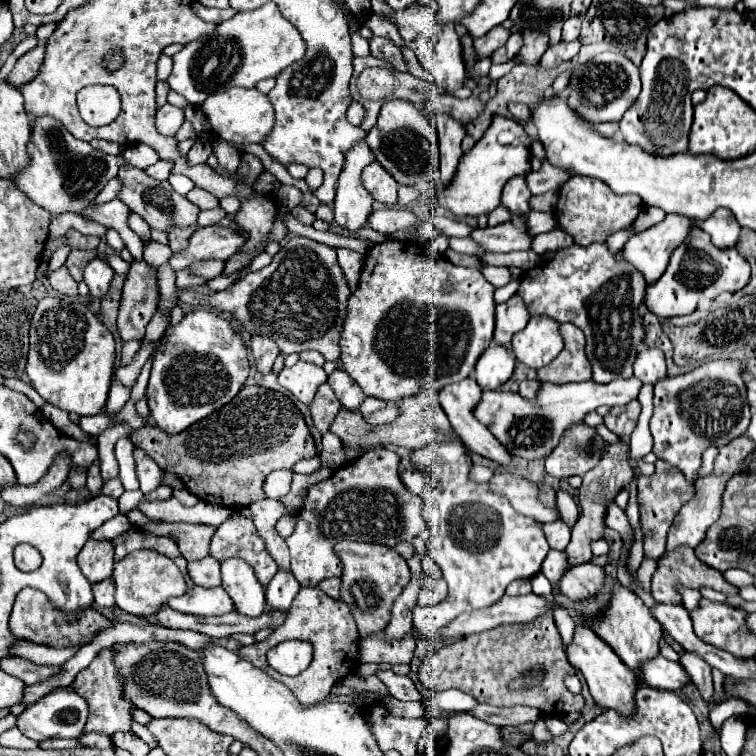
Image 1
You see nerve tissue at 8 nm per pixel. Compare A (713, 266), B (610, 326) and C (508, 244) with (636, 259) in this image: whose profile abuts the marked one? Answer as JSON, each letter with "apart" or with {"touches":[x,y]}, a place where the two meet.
{"A":{"touches":[671,254]},"B":{"touches":[631,267]},"C":"apart"}

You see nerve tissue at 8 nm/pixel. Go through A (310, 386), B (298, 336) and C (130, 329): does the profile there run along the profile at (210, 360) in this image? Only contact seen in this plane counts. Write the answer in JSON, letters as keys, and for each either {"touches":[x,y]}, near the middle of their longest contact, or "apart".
{"A":"apart","B":{"touches":[219,313]},"C":"apart"}

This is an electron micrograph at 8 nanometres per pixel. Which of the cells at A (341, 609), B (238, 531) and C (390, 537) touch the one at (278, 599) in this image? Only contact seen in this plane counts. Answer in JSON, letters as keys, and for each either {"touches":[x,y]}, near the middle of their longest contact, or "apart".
{"A":{"touches":[293,599]},"B":{"touches":[271,579]},"C":{"touches":[295,578]}}

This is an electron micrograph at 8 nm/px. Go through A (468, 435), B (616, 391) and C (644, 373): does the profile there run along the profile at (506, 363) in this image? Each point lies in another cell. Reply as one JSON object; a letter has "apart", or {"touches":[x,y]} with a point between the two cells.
{"A":{"touches":[476,382]},"B":{"touches":[491,389]},"C":"apart"}

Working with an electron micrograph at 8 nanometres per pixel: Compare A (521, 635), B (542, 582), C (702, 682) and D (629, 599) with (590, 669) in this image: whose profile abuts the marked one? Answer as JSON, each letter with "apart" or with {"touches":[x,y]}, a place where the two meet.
{"A":{"touches":[568,659]},"B":"apart","C":"apart","D":{"touches":[615,653]}}

